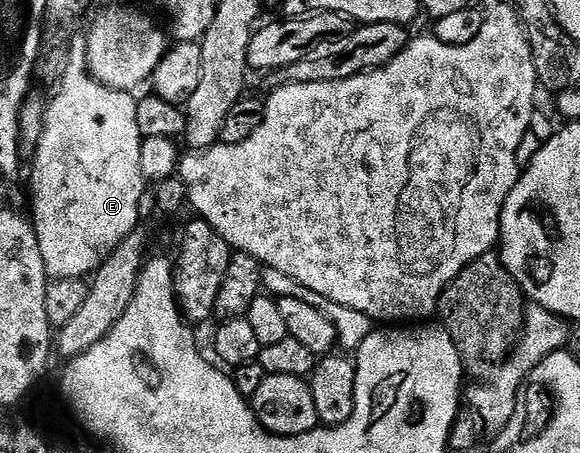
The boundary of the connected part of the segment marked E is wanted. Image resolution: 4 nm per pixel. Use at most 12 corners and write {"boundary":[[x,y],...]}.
{"boundary":[[73,40],[32,165],[52,281],[141,224],[137,98]]}

